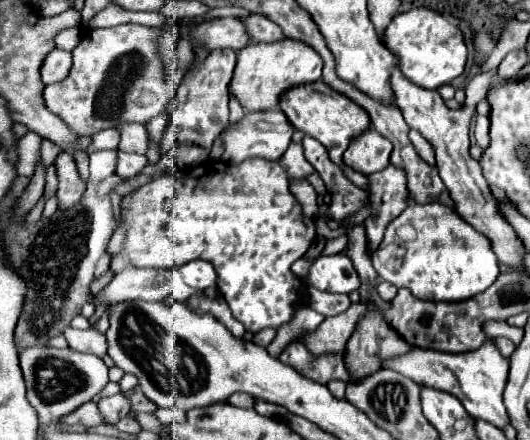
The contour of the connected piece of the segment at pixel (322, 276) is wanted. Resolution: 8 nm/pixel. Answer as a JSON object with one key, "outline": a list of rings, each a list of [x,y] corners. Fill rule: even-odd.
{"outline":[[[341,252],[335,256],[321,256],[309,272],[309,284],[323,292],[351,294],[361,286],[361,280],[351,260]]]}

